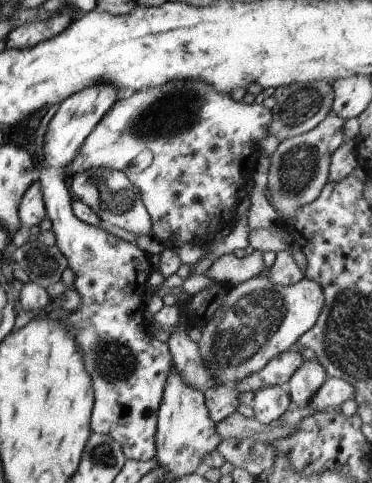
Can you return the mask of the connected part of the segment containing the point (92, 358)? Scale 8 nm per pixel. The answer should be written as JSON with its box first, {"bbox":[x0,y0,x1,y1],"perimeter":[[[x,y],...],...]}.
{"bbox":[37,85,172,463],"perimeter":[[[94,85],[86,87],[72,97],[64,99],[52,119],[46,125],[42,137],[42,163],[39,164],[37,187],[41,192],[45,217],[52,227],[50,230],[56,238],[55,247],[67,260],[67,267],[74,272],[72,289],[78,292],[80,303],[78,309],[70,314],[68,319],[60,321],[61,325],[69,326],[75,335],[79,349],[83,354],[85,371],[91,378],[93,391],[93,407],[89,418],[91,432],[109,436],[118,443],[125,460],[137,460],[148,463],[155,458],[155,426],[157,423],[157,408],[161,403],[166,377],[172,368],[170,355],[164,345],[153,339],[150,322],[144,310],[146,278],[154,267],[149,261],[149,255],[140,251],[135,244],[121,241],[106,233],[97,226],[88,226],[74,217],[71,204],[74,200],[67,184],[66,169],[75,159],[78,149],[98,121],[110,110],[116,101],[116,91],[110,85]]]}

